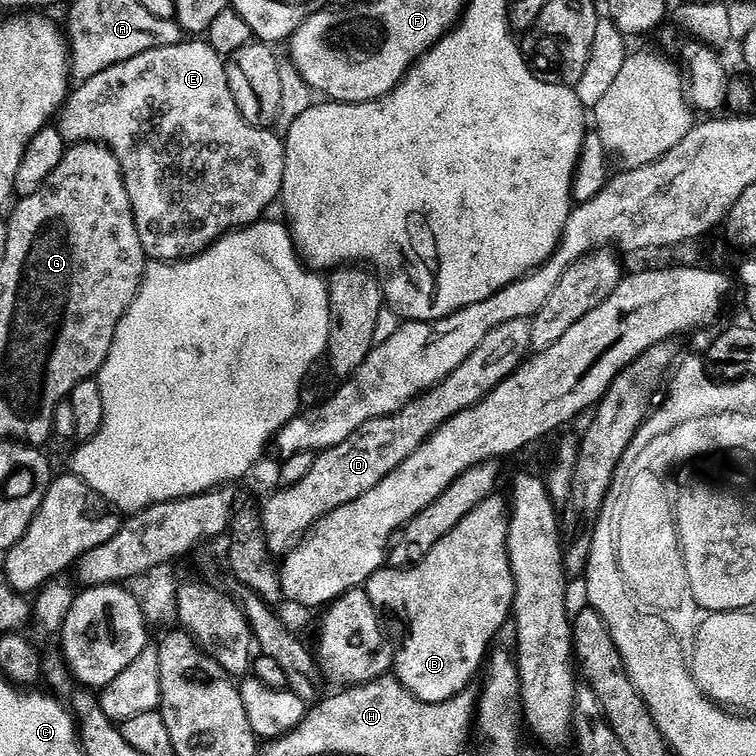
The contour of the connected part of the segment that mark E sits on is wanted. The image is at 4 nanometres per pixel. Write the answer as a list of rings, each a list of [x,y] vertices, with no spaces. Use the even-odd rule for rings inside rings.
[[[192,38],[187,42],[158,50],[146,50],[146,54],[138,54],[138,58],[130,58],[110,70],[102,70],[102,74],[96,74],[94,78],[77,83],[69,91],[64,107],[60,109],[58,119],[54,124],[69,145],[103,144],[114,154],[114,158],[118,158],[118,166],[124,175],[126,194],[130,194],[130,206],[134,214],[134,222],[138,226],[138,238],[142,238],[144,254],[149,261],[185,261],[200,255],[211,244],[215,244],[220,237],[241,228],[247,228],[249,224],[257,223],[267,213],[264,211],[275,200],[277,203],[281,199],[284,190],[284,175],[286,174],[284,140],[276,137],[275,131],[255,128],[246,122],[246,118],[242,118],[238,110],[238,102],[234,102],[234,94],[230,90],[225,57],[217,54],[203,39]]]

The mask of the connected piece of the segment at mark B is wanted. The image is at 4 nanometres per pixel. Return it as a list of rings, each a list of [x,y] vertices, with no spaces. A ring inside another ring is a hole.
[[[466,519],[454,526],[421,564],[403,570],[385,566],[366,585],[377,610],[393,612],[408,624],[408,637],[394,656],[394,675],[411,696],[427,704],[452,700],[475,676],[477,679],[493,647],[492,639],[513,615],[516,583],[508,567],[508,553],[488,544],[487,530],[472,528],[472,523]]]

